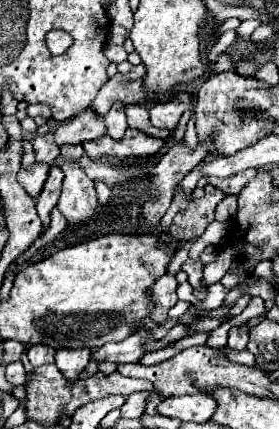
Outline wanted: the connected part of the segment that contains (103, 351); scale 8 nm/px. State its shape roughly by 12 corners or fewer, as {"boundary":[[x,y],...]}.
{"boundary":[[139,330],[123,342],[93,350],[91,360],[127,364],[139,360],[145,350]]}

